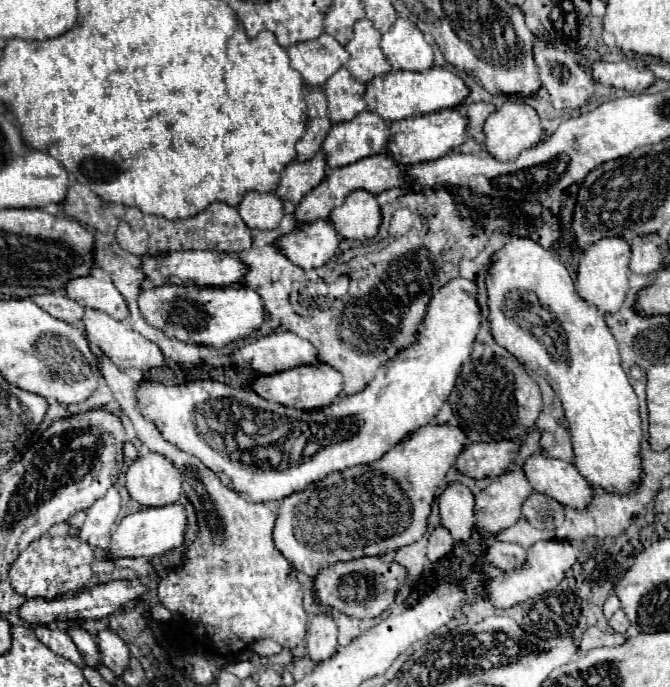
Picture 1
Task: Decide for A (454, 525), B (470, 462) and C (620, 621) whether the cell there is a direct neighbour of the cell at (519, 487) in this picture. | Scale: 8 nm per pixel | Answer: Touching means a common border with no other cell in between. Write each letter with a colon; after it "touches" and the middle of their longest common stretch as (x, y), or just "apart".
A: touches (475, 513)
B: touches (502, 473)
C: apart

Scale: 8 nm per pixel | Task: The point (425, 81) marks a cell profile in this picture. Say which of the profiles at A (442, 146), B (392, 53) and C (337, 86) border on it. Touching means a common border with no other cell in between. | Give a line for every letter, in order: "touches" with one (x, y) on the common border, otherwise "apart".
A: touches (424, 114)
B: touches (412, 71)
C: touches (364, 97)

